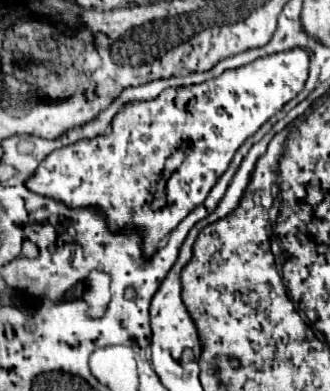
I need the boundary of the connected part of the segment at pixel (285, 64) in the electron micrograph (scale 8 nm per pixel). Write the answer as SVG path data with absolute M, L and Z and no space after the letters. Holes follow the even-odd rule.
M293 49L191 85L193 99L185 109L175 105L177 89L167 89L153 101L131 103L117 113L109 135L53 151L37 167L27 187L39 195L59 199L69 207L99 207L111 231L129 225L143 229L143 251L151 255L159 247L159 241L207 199L217 177L227 171L245 139L303 89L307 67L309 53L305 49ZM183 143L189 143L185 149L187 157L167 181L167 207L153 211L149 203L155 183L161 179L167 157Z

